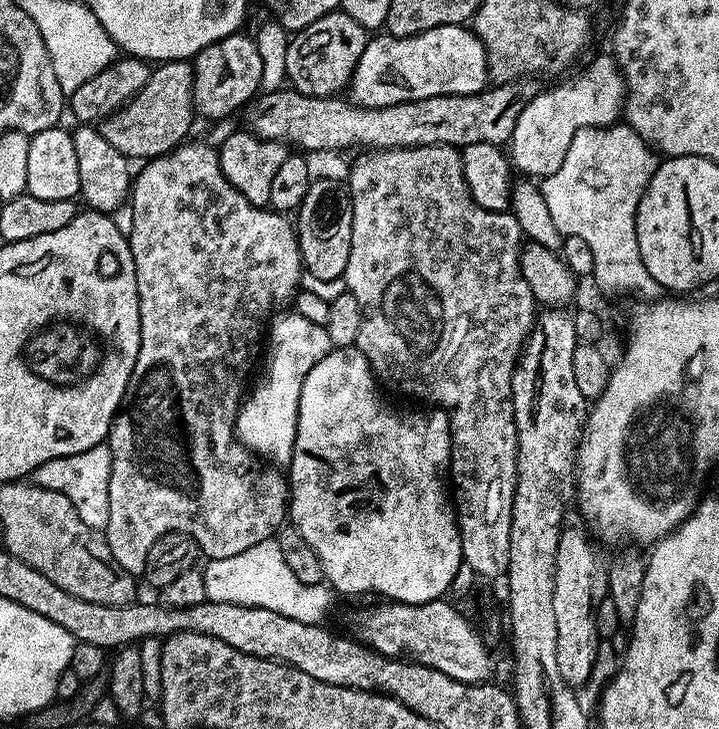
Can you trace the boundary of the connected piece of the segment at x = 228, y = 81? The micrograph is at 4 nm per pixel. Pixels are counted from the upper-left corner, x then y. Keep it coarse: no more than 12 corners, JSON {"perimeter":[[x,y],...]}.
{"perimeter":[[251,35],[227,36],[192,64],[192,106],[231,117],[261,91]]}

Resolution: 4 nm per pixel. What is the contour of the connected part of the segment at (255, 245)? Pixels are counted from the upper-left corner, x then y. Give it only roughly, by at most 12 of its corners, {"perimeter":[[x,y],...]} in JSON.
{"perimeter":[[185,142],[130,189],[140,349],[112,419],[113,562],[279,533],[236,439],[287,215]]}

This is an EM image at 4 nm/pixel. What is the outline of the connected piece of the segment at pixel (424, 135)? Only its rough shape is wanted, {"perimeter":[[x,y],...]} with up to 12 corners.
{"perimeter":[[536,78],[363,108],[265,92],[247,131],[305,153],[511,141]]}

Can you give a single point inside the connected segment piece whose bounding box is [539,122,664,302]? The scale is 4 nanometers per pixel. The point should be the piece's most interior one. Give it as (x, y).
(594, 195)

